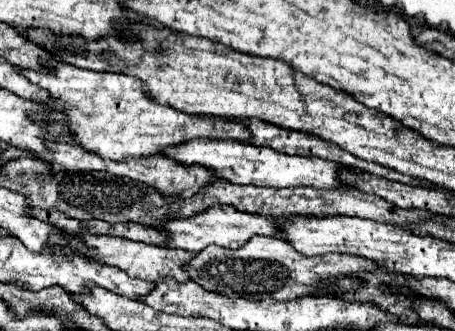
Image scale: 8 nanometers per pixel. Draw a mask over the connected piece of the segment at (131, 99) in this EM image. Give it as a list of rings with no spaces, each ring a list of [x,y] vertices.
[[[58,60],[44,64],[50,66],[54,74],[34,70],[22,70],[22,74],[26,74],[30,82],[48,90],[54,100],[58,100],[56,110],[68,116],[70,130],[76,134],[76,142],[82,148],[100,154],[102,158],[116,162],[122,162],[122,158],[150,158],[162,154],[162,150],[168,146],[178,146],[198,138],[240,142],[248,142],[250,138],[250,130],[242,122],[182,114],[172,106],[156,104],[154,98],[146,94],[144,82],[140,78],[130,78],[118,72],[82,70]]]

